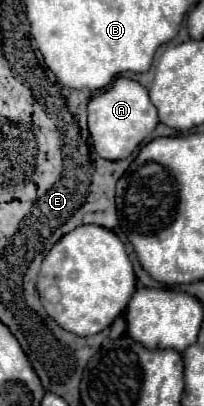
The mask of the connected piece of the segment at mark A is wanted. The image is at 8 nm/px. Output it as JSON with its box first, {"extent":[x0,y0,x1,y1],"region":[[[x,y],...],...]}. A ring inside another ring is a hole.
{"extent":[88,79,158,159],"region":[[[116,79],[104,93],[98,93],[88,103],[88,129],[94,149],[102,159],[126,159],[158,125],[156,107],[148,99],[148,89],[132,79]]]}

